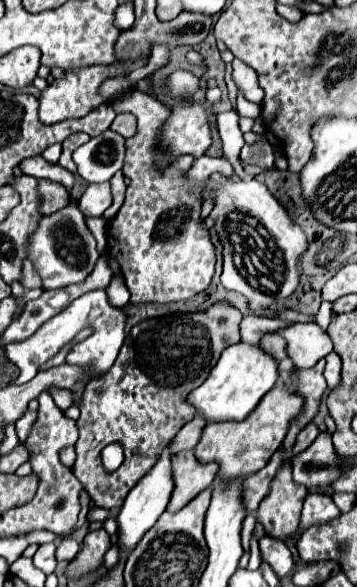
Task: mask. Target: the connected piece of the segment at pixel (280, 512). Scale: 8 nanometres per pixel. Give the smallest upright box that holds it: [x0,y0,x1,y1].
[257,461,307,541]

